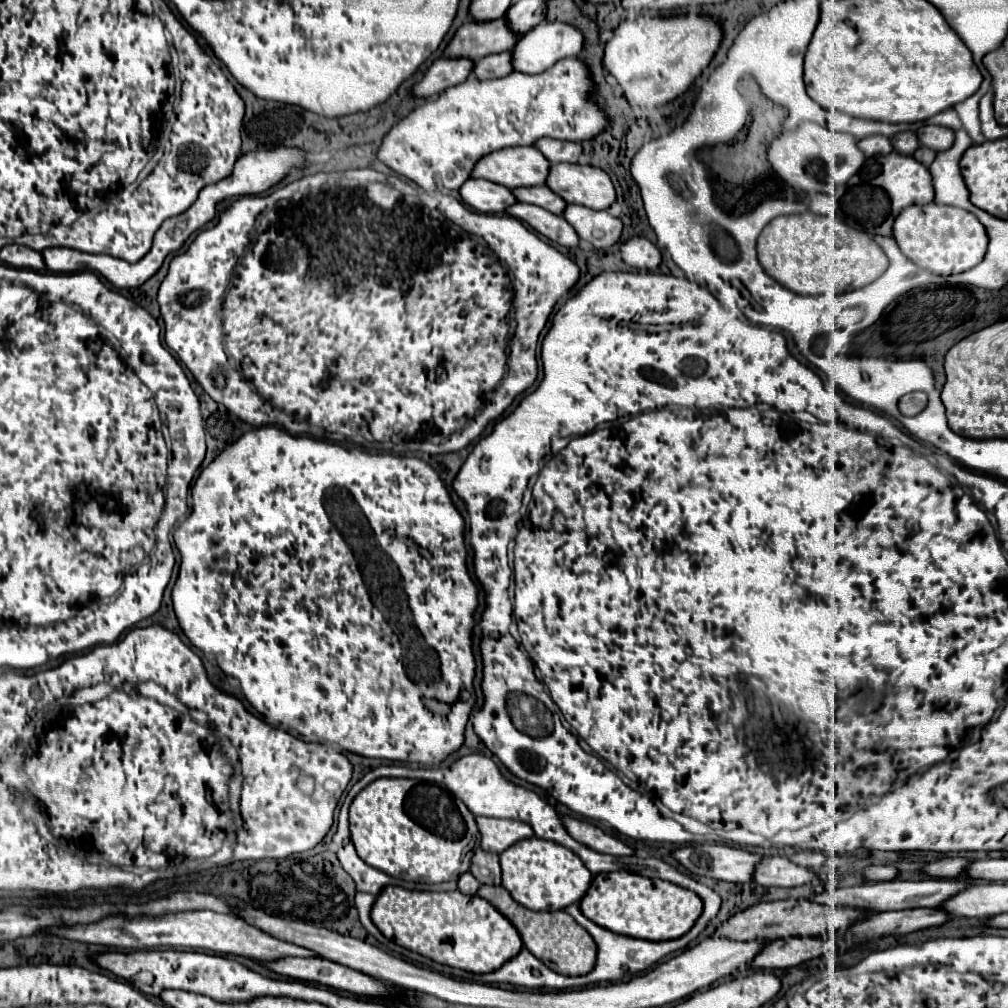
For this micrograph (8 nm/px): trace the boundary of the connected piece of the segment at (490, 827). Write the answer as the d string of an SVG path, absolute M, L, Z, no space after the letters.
M476 817L478 829L482 833L480 847L490 853L502 853L514 843L522 839L534 837L534 831L530 825L524 825L520 821L502 821L502 819L492 819L492 817Z

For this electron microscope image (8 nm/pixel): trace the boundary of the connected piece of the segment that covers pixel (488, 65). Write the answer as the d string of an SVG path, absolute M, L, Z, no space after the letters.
M510 51L488 55L484 59L478 59L476 65L474 65L474 73L476 73L478 79L506 77L512 71L514 71L514 65L512 65L512 53Z

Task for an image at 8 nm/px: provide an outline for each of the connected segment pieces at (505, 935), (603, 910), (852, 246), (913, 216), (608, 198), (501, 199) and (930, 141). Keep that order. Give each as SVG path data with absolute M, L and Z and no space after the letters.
M384 887L380 895L376 897L376 903L372 907L372 921L380 929L380 933L390 941L414 941L412 945L398 943L400 947L406 947L414 953L420 953L436 963L464 969L470 973L490 973L502 967L508 959L516 957L522 949L522 939L516 927L494 909L486 899L480 899L478 895L464 895L460 891L446 891L446 893L432 893L432 891L408 891L402 887Z
M614 871L596 875L586 897L580 901L582 913L596 925L618 935L668 941L686 935L702 913L702 899L674 883L662 879L648 879L630 871Z
M810 211L802 215L782 215L772 219L758 237L758 261L772 279L802 297L818 297L822 293L834 297L838 293L860 289L878 279L888 267L888 257L874 243L872 235L866 235L866 231L858 231L846 223L840 223L836 217L824 217Z
M928 203L926 207L906 207L906 211L902 211L894 221L894 239L912 263L936 275L968 271L982 261L988 249L986 229L972 213L938 203Z
M556 163L550 167L546 185L566 203L584 205L590 209L608 209L616 201L616 191L610 177L592 165Z
M468 179L460 187L460 197L480 213L504 213L506 207L518 203L510 189L486 179Z
M924 125L918 129L918 139L924 147L934 151L946 151L954 143L954 131L940 125Z

